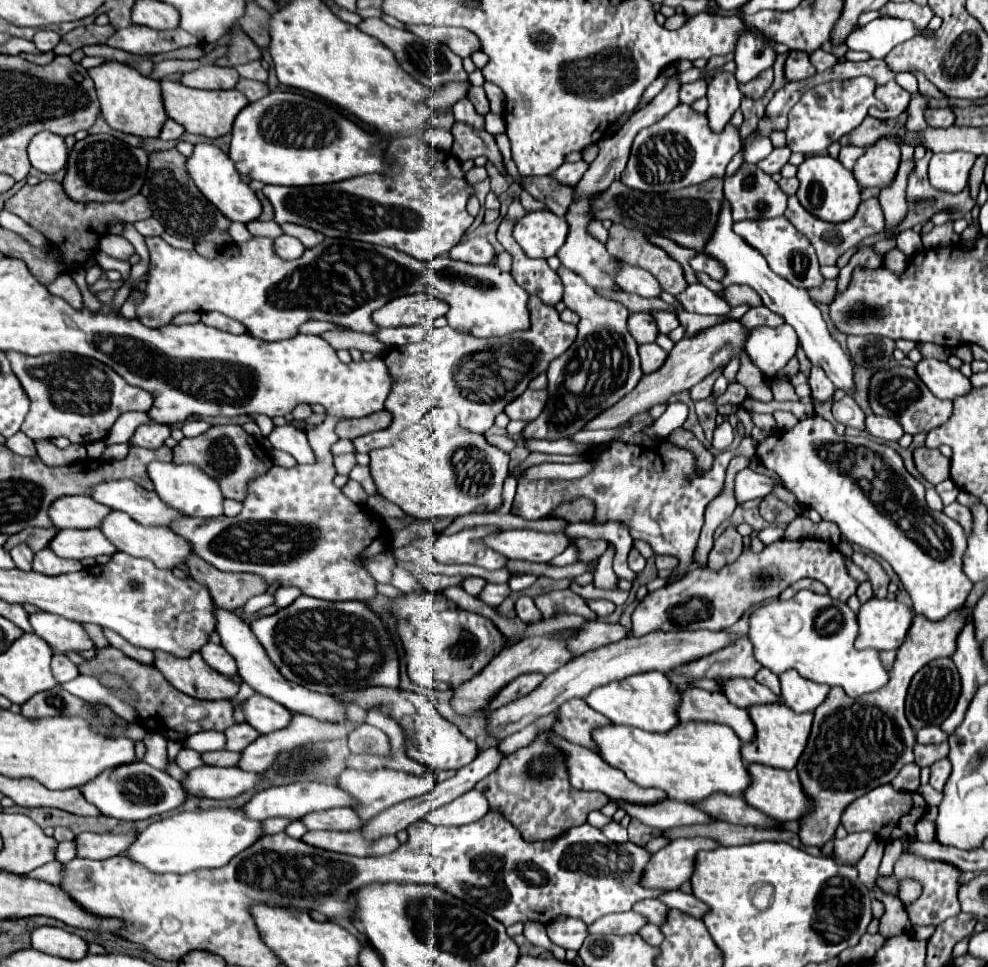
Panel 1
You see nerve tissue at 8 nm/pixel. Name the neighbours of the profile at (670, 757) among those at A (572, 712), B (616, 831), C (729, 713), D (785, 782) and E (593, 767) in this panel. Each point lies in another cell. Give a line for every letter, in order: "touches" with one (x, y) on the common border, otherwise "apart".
A: touches (592, 734)
B: apart
C: touches (715, 722)
D: touches (750, 779)
E: touches (630, 778)

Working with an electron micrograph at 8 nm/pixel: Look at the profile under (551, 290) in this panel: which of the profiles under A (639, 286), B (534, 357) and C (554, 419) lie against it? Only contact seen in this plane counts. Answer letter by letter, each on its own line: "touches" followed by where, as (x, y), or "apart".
A: apart
B: touches (541, 299)
C: touches (562, 284)

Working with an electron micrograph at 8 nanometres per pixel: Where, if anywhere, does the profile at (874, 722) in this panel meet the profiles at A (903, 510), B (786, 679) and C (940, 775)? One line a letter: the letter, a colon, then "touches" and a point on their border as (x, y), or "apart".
A: touches (937, 620)
B: touches (824, 700)
C: apart

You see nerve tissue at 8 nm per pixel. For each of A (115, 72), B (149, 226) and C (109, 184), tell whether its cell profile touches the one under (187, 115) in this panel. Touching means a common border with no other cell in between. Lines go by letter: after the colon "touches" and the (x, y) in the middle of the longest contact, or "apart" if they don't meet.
A: touches (162, 102)
B: apart
C: apart

